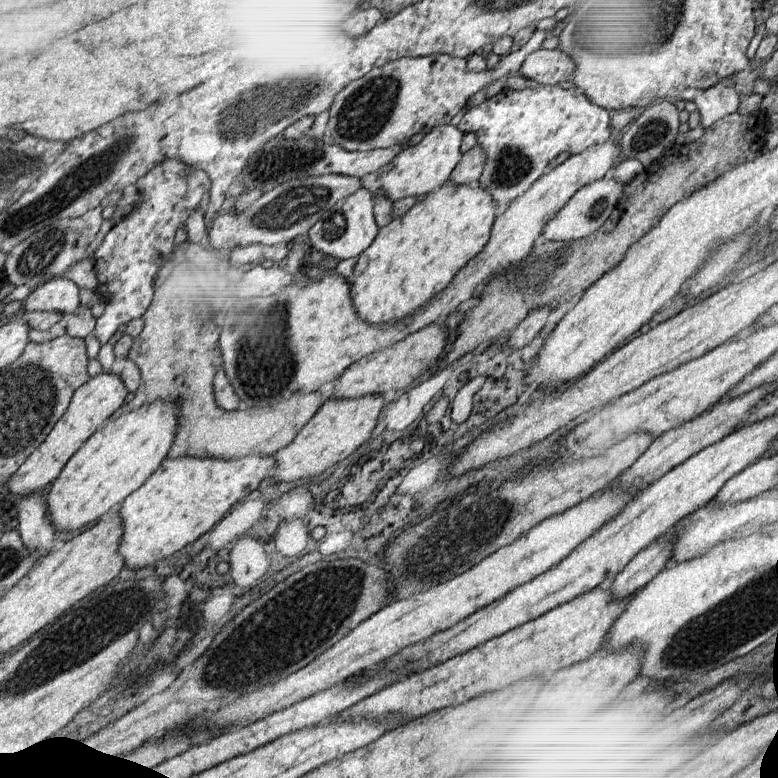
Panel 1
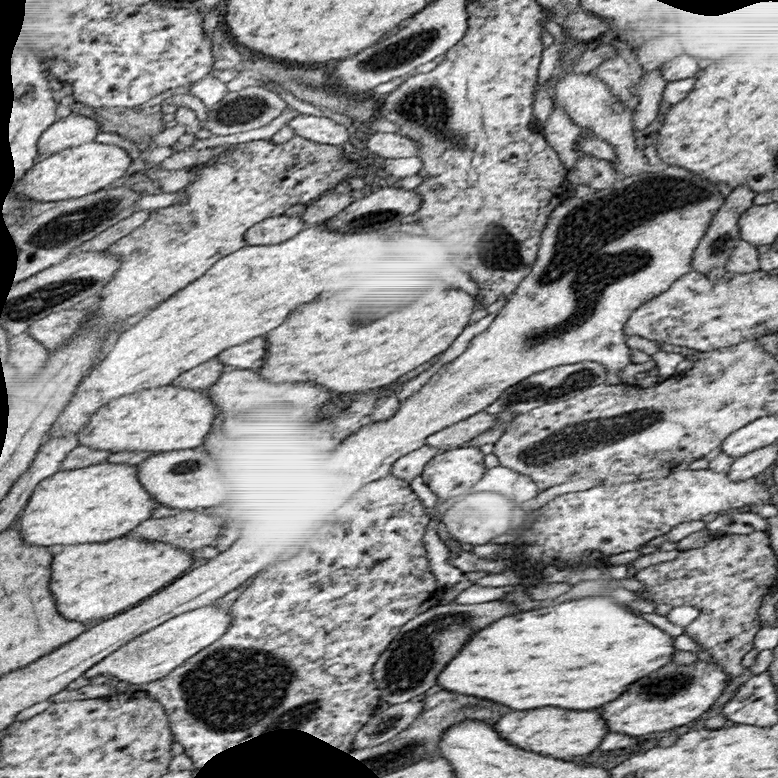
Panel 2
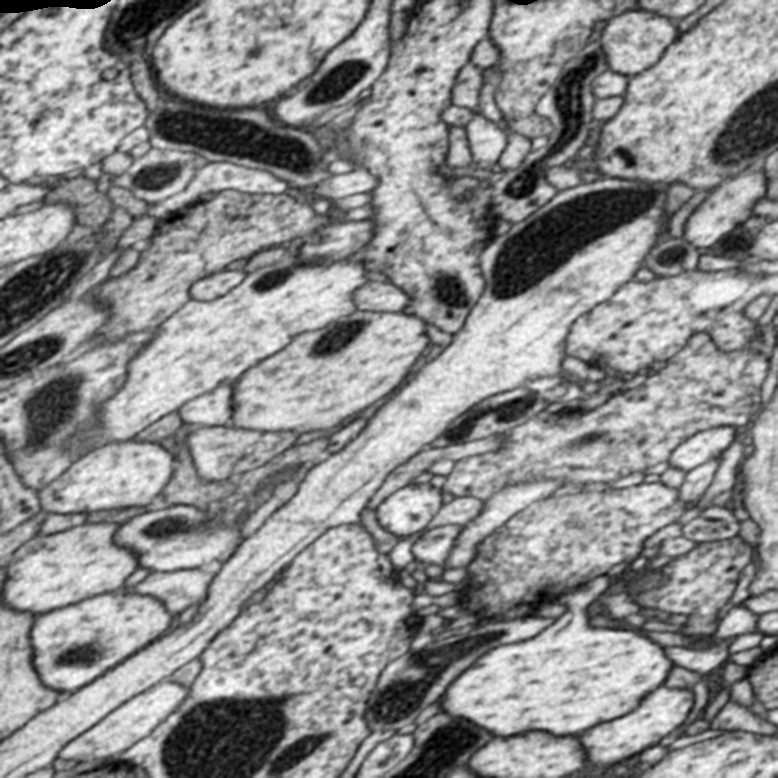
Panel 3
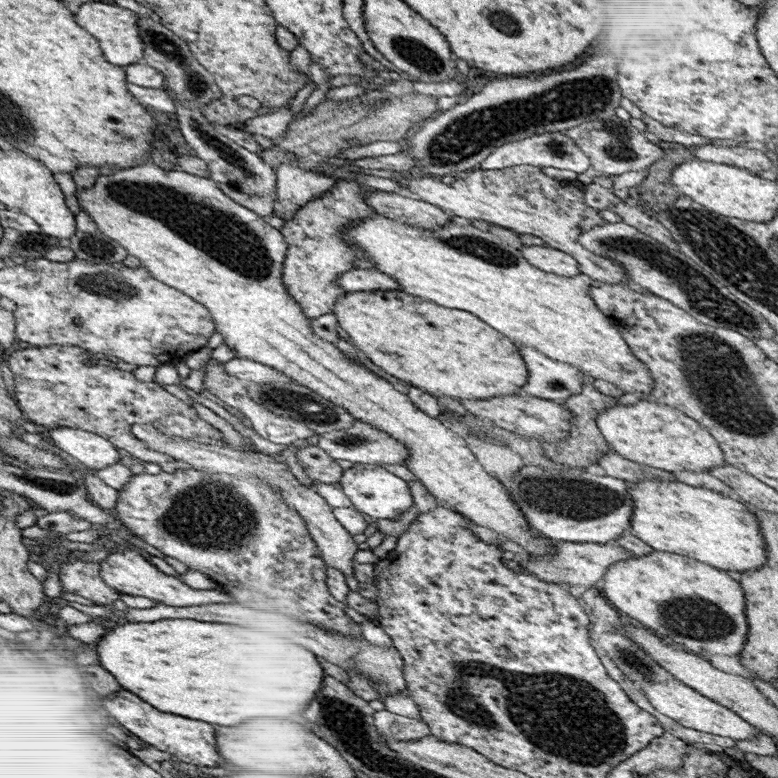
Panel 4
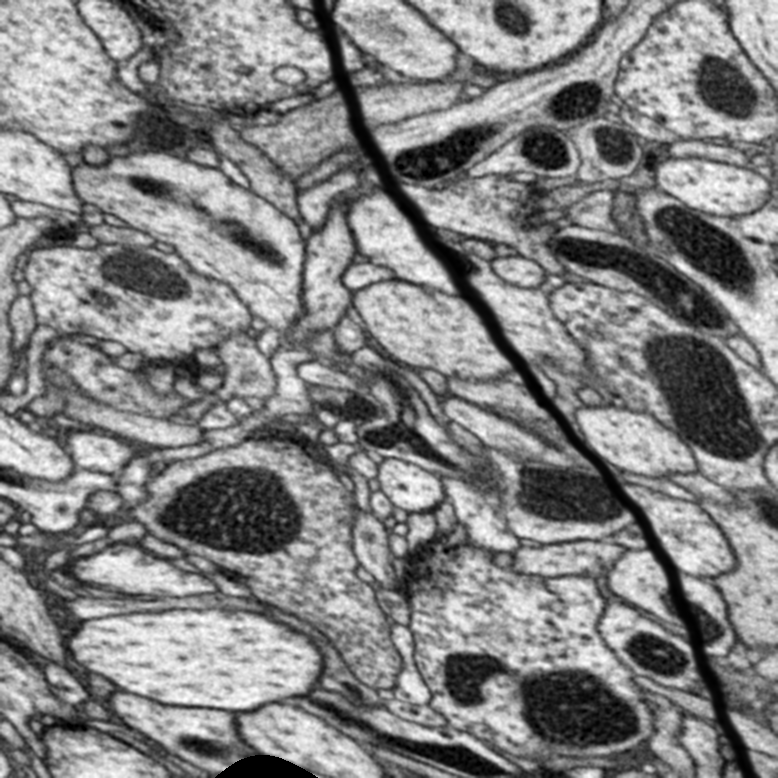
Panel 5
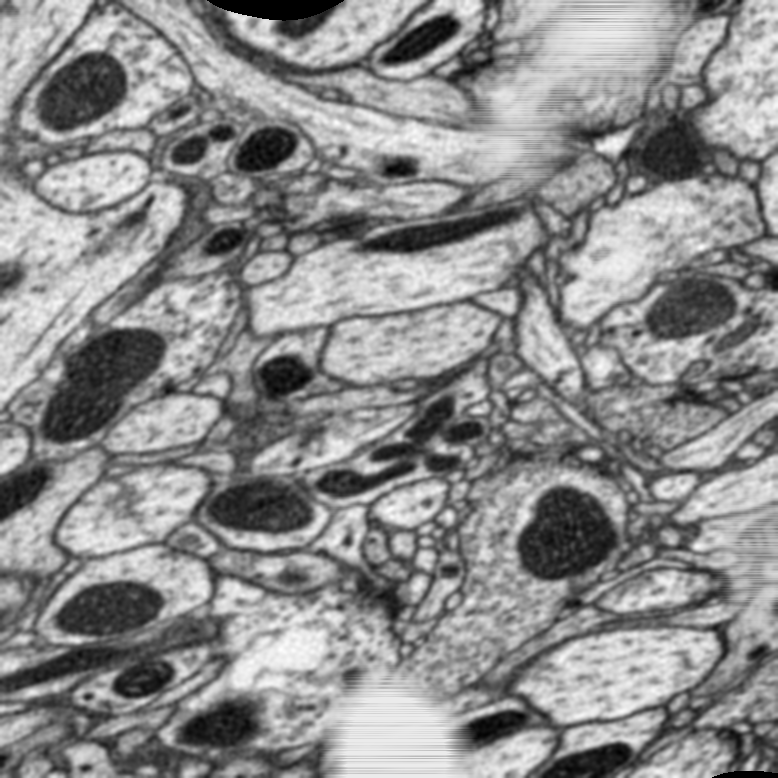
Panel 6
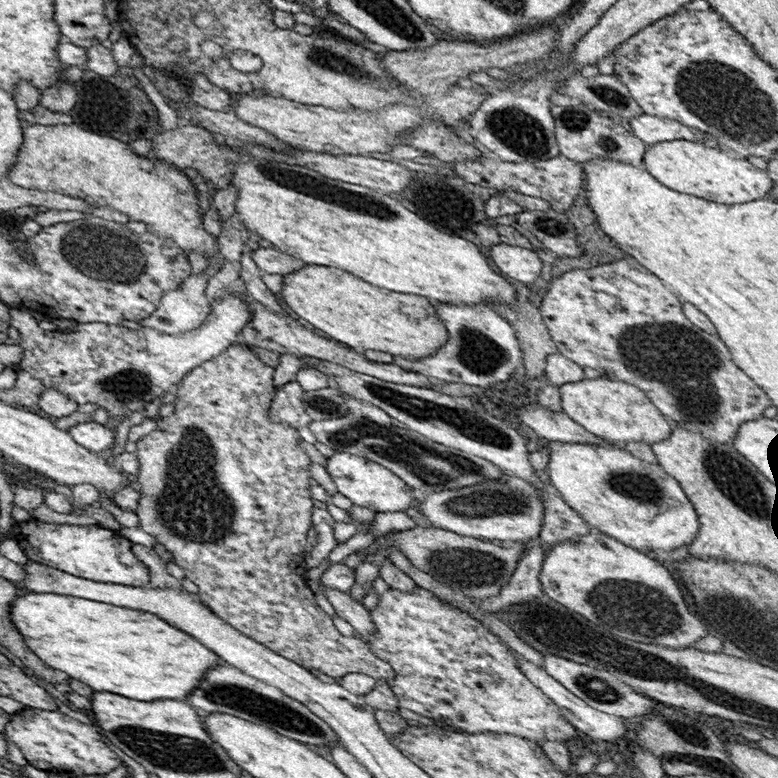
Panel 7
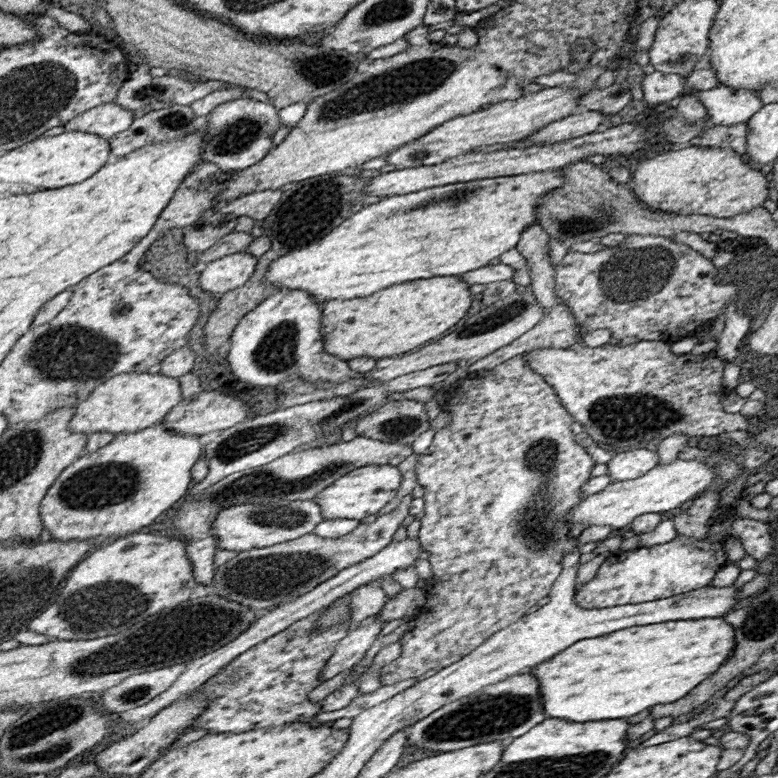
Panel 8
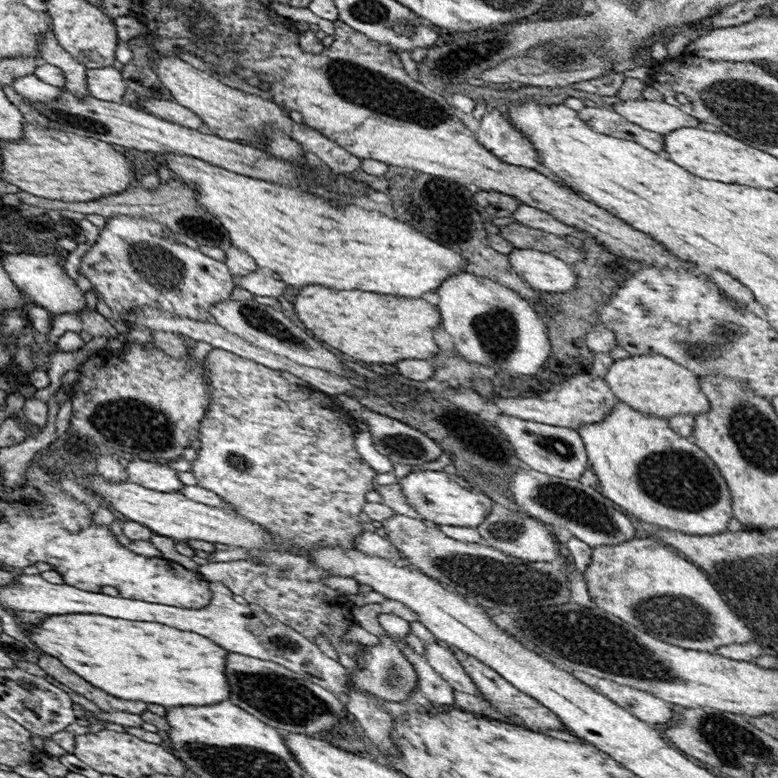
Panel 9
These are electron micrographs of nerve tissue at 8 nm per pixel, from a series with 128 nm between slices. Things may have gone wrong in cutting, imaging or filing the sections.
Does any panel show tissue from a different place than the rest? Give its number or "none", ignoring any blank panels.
1

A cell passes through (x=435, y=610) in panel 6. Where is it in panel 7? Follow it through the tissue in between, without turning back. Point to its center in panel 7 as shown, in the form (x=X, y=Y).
(x=352, y=611)

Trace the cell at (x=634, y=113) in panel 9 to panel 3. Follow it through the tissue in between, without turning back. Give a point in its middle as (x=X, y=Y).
(x=2, y=203)

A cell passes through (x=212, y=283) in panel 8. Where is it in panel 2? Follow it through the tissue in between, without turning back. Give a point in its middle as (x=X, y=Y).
(x=270, y=231)

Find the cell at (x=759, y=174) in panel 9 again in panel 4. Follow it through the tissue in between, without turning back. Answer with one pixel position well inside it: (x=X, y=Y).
(x=729, y=191)

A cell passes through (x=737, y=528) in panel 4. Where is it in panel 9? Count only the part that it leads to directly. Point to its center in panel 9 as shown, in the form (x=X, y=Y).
(x=638, y=462)

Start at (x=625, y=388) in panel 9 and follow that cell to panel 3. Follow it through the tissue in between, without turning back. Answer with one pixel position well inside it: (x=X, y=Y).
(x=128, y=474)

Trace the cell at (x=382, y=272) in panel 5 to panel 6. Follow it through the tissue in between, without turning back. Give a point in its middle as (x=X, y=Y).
(x=509, y=302)

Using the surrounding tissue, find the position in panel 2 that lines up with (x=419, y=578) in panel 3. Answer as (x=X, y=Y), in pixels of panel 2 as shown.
(x=449, y=542)

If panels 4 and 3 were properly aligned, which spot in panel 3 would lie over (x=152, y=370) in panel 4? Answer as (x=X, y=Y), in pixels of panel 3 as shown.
(x=620, y=380)

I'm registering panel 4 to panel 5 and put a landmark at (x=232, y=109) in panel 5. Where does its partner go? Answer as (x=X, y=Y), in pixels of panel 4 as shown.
(x=223, y=120)

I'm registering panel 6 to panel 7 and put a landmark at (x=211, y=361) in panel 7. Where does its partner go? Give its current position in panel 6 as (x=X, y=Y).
(x=562, y=404)

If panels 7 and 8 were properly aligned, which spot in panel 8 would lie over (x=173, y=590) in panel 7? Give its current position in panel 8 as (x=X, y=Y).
(x=558, y=611)

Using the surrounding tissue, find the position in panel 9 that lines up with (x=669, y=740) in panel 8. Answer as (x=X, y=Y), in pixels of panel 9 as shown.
(x=121, y=729)

